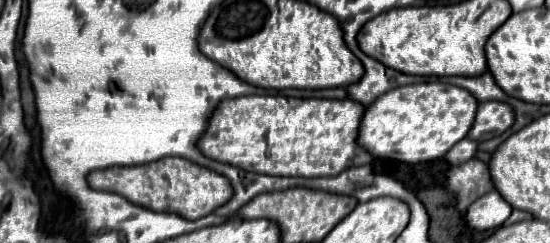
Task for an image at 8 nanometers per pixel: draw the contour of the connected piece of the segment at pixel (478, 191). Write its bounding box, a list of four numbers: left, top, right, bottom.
[447,158,495,210]

